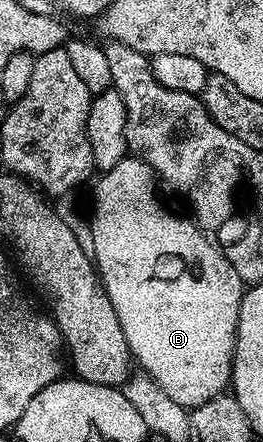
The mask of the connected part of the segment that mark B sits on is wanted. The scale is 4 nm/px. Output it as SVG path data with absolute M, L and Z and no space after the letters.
M128 157L117 161L117 165L113 165L113 169L102 172L98 177L99 180L97 180L98 178L94 180L94 183L96 182L95 204L92 205L91 217L89 216L89 224L93 233L93 263L97 268L101 286L117 313L117 321L121 321L121 329L125 333L125 341L131 350L132 360L138 366L140 363L143 366L140 367L142 374L148 375L153 381L157 381L157 385L161 385L161 389L165 389L165 393L169 393L169 397L173 397L173 401L177 401L177 405L188 409L205 405L205 401L224 394L228 390L231 381L231 360L235 357L235 334L237 333L237 321L239 320L239 306L243 300L245 290L243 279L237 277L237 269L233 269L233 265L227 260L226 254L220 248L218 251L203 236L206 234L190 218L187 218L188 220L178 219L177 216L170 215L163 208L163 203L159 200L158 193L155 192L157 176L151 170L149 164L143 162L142 159Z

